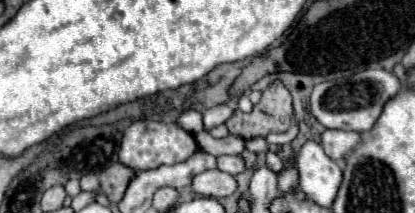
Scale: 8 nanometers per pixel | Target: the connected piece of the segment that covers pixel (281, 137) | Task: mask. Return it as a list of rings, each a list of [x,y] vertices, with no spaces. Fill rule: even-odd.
[[[292,121],[288,131],[282,134],[268,134],[266,136],[266,142],[268,146],[277,146],[290,143],[298,134],[298,124],[296,121]]]

